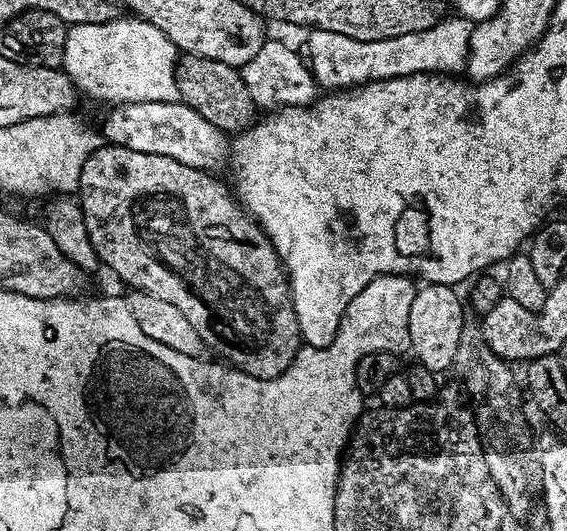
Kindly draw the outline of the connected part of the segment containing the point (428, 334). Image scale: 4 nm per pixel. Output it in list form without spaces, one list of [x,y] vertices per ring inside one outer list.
[[[447,283],[423,284],[417,288],[413,304],[410,305],[409,350],[416,355],[415,362],[419,366],[430,369],[437,375],[443,374],[444,370],[449,370],[455,364],[458,345],[466,326],[466,309],[455,291],[457,290]]]

